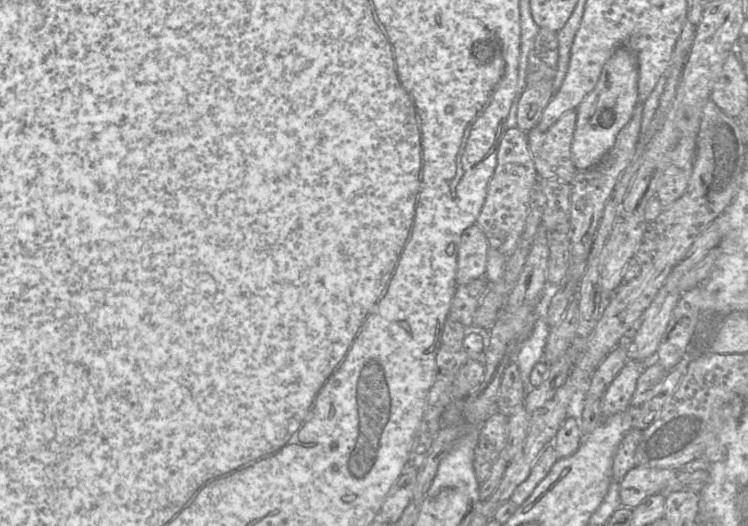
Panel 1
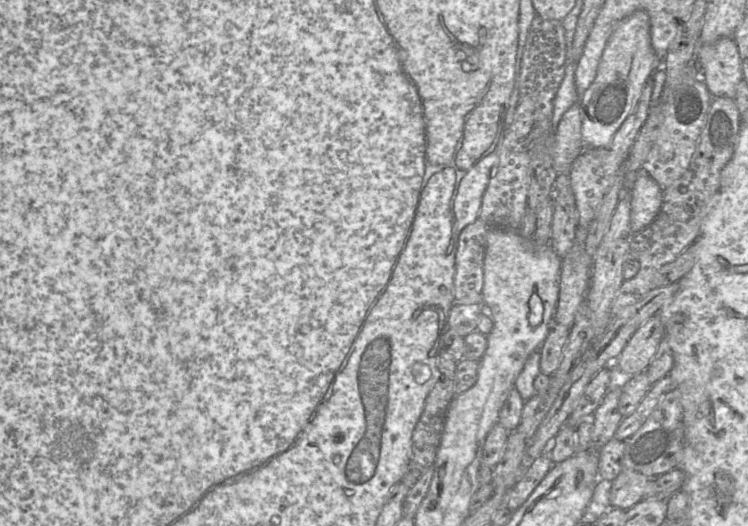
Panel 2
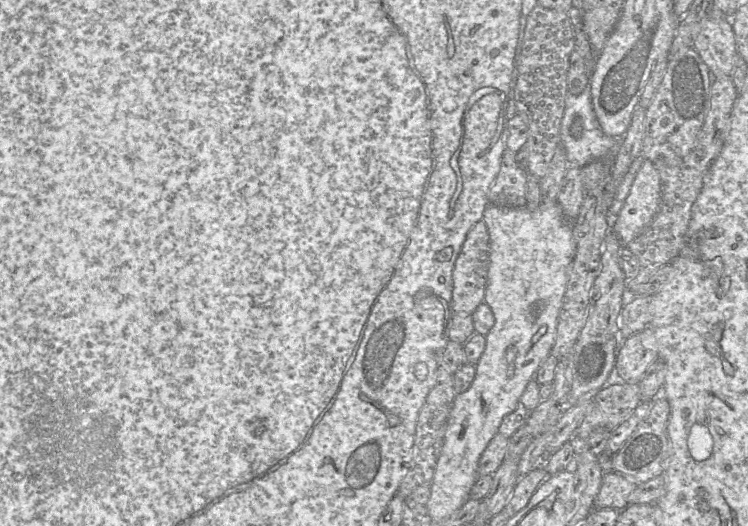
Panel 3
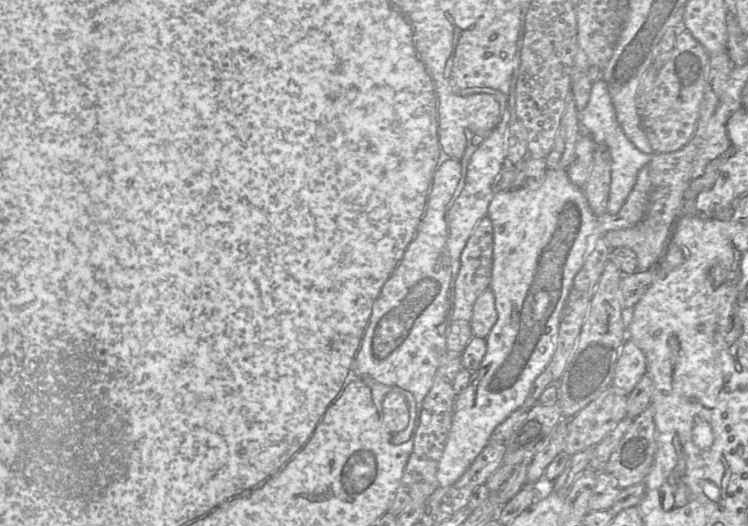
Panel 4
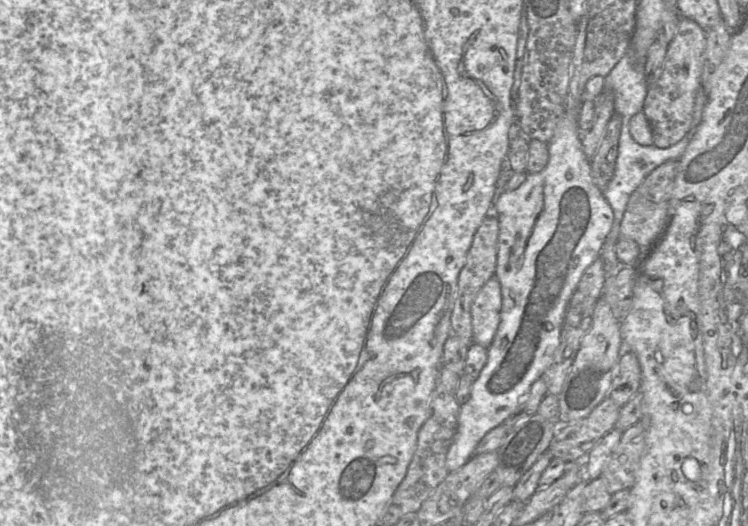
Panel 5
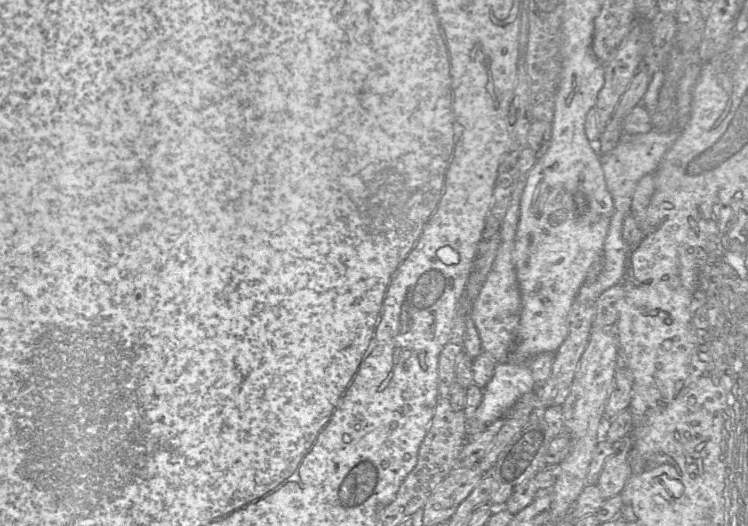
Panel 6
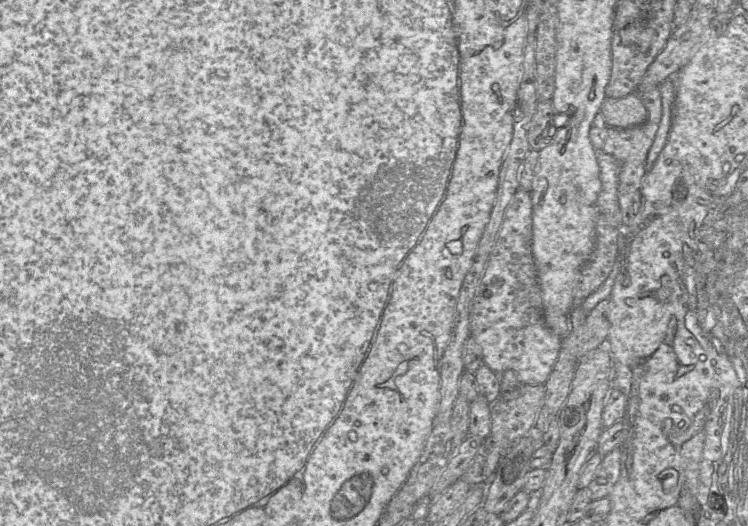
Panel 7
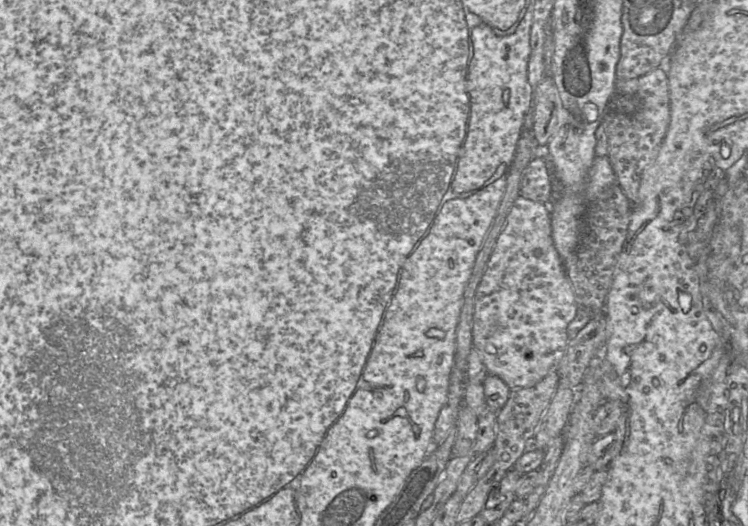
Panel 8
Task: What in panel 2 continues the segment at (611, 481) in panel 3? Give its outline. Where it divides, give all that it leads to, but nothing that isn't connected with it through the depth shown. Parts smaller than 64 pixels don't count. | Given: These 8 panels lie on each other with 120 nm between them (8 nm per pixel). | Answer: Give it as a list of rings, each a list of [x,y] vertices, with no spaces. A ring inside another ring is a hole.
[[[622,470],[612,480],[610,505],[612,508],[628,510],[644,499],[644,493],[651,478],[631,470]]]

